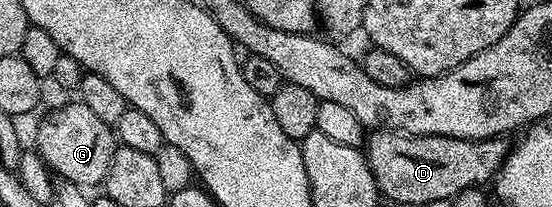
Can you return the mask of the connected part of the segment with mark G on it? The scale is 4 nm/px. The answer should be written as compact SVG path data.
M73 101L67 107L58 107L38 127L38 155L58 179L67 179L83 189L105 184L108 165L116 146L116 131L113 126L88 109L80 101Z

